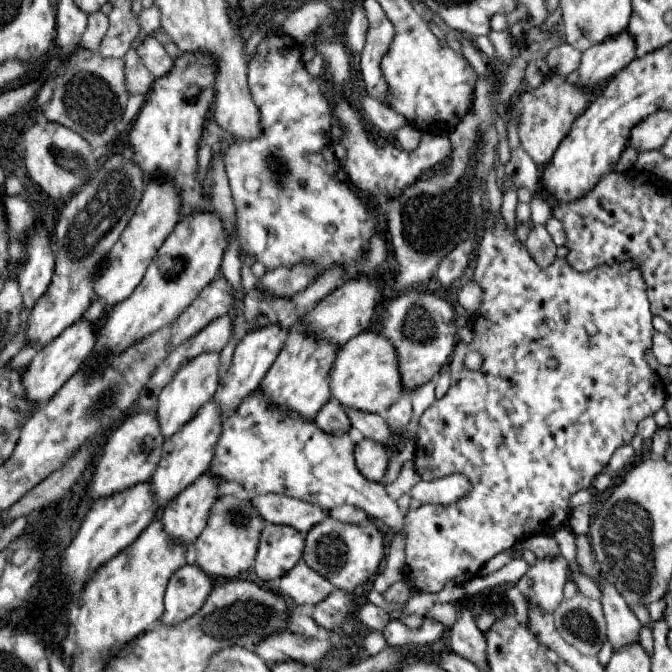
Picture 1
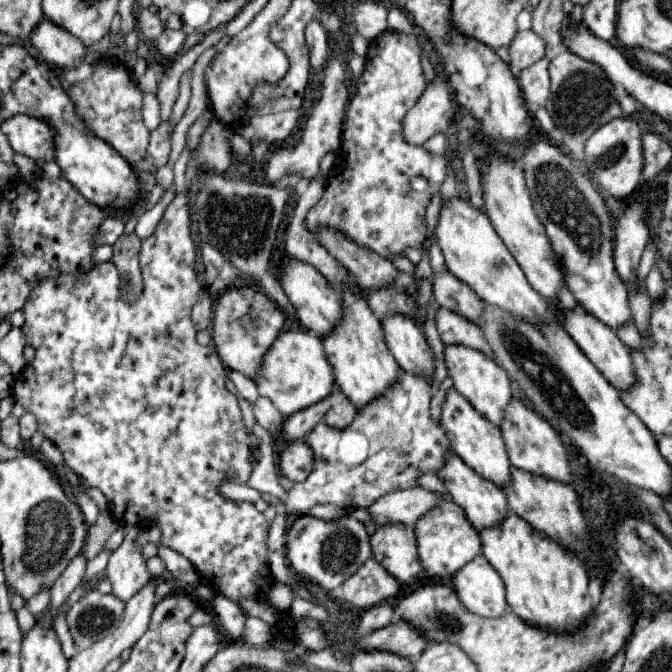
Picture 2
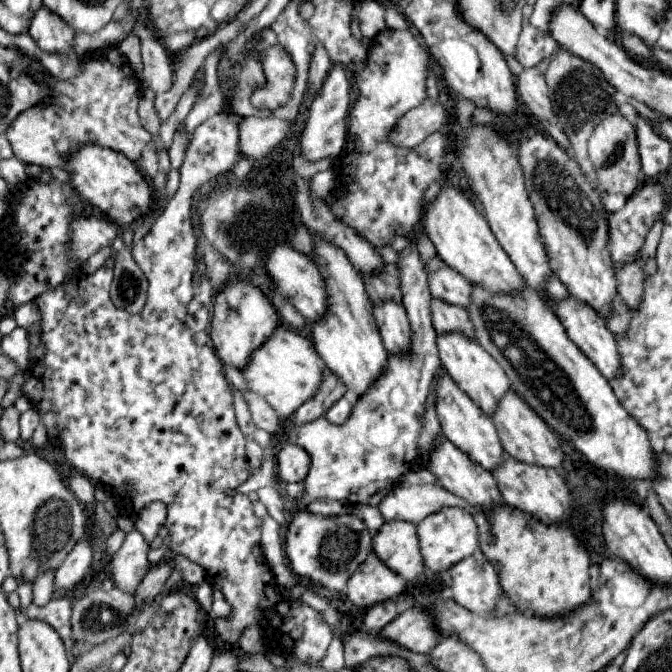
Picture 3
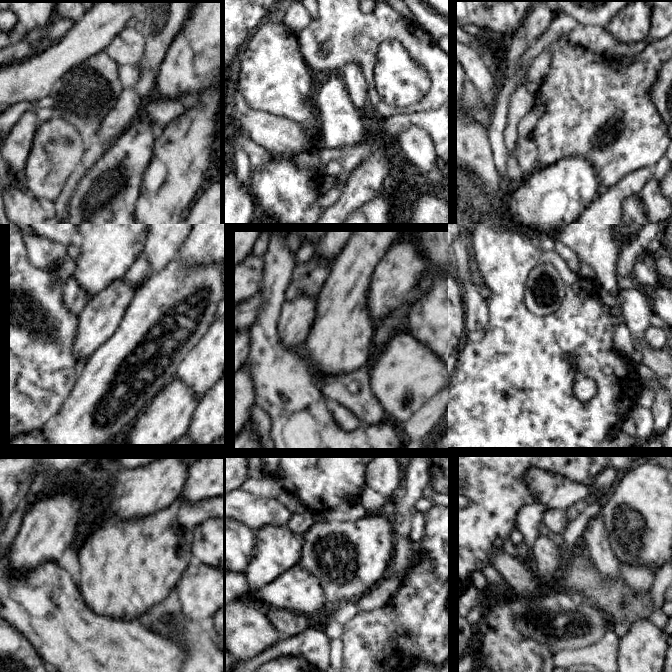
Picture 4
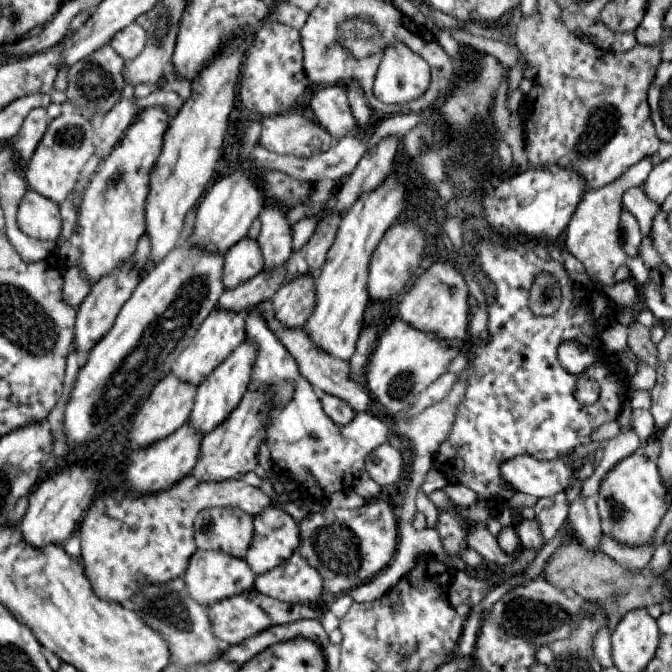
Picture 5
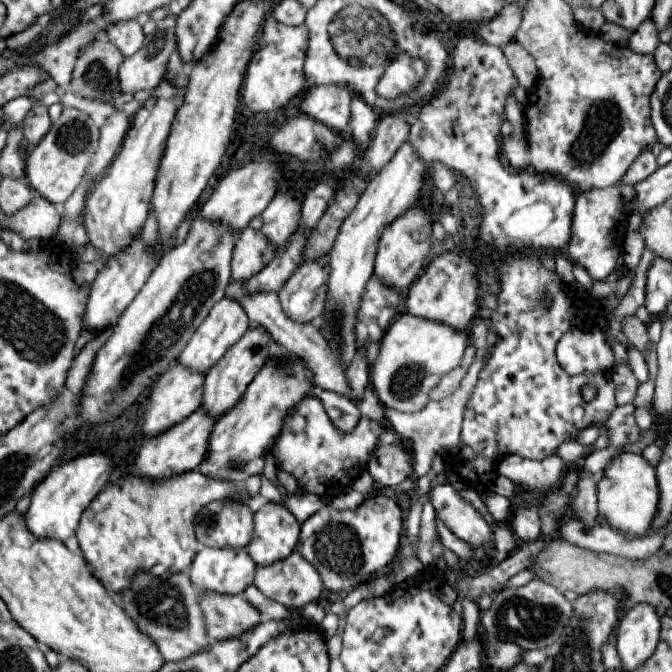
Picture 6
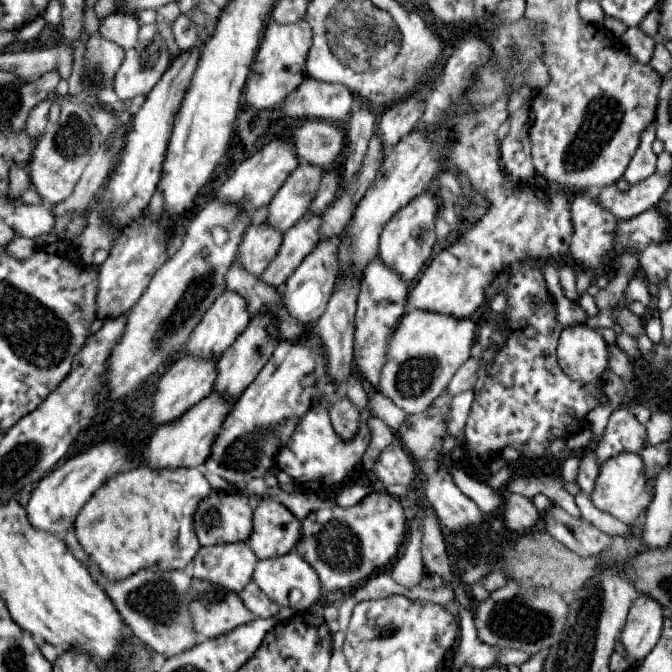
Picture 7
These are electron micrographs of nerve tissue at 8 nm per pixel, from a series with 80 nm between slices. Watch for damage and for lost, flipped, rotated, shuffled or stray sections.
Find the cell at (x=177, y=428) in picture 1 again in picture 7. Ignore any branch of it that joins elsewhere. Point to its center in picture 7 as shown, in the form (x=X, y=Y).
(x=229, y=316)

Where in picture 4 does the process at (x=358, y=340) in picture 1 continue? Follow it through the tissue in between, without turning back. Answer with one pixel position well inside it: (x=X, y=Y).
(x=404, y=375)

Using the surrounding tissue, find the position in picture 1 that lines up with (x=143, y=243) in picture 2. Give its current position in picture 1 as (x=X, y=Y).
(x=528, y=243)

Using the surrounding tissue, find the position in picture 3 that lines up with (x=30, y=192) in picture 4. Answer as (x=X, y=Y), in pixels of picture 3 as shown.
(x=636, y=189)

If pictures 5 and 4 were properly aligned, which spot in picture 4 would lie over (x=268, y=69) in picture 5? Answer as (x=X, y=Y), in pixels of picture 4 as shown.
(x=268, y=67)

